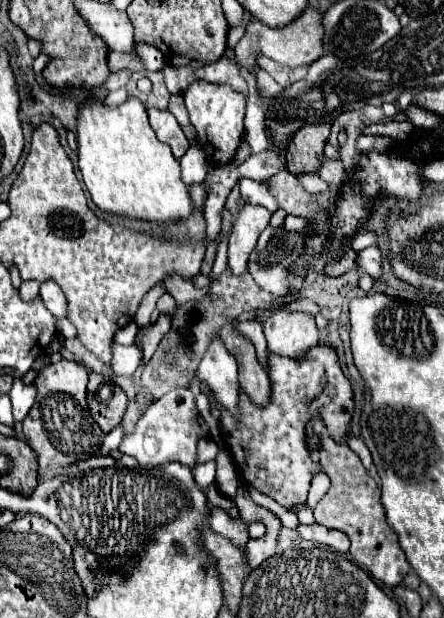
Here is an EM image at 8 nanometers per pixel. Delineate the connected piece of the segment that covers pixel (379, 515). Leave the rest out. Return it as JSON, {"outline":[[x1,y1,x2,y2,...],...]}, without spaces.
{"outline":[[322,433,320,465,324,467,324,473,332,479,332,485,314,509,316,523,344,531,352,541,348,551,352,561,360,565,372,579,382,581,388,587,400,585,404,575,410,571,410,563,406,561,406,555,400,551,396,533,386,523,386,511,384,505,380,503,380,487,366,473,366,469,360,463,360,457,346,443,340,445,324,433]]}

